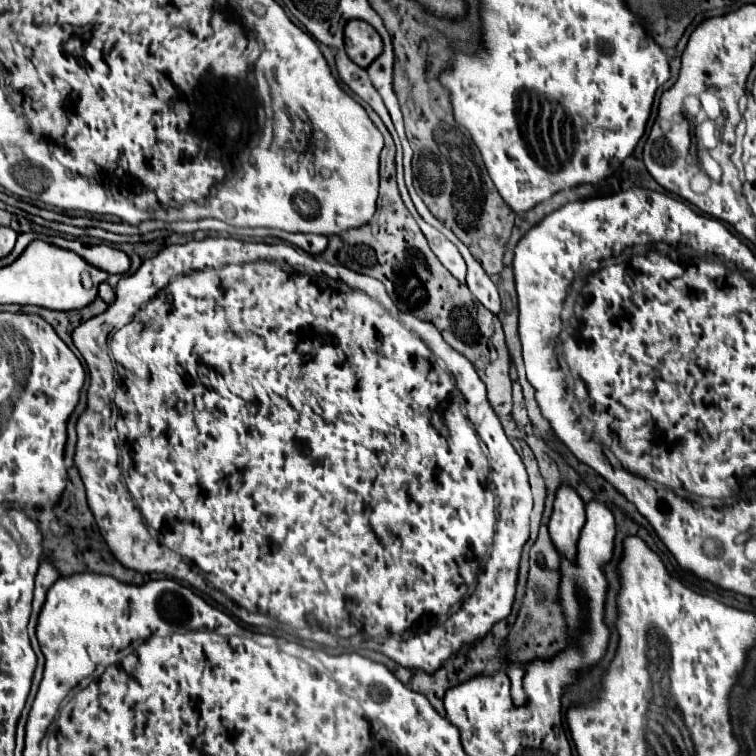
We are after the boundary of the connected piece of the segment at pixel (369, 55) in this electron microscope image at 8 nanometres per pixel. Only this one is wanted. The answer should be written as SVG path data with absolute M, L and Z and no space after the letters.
M353 20L345 26L345 48L357 66L369 68L371 62L381 56L383 42L373 26L361 20Z

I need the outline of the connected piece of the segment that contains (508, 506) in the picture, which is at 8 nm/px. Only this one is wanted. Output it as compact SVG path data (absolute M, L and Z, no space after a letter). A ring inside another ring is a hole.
M215 236L201 242L187 242L183 246L167 246L155 258L145 260L135 274L123 276L115 288L117 300L105 310L105 314L99 314L73 330L73 344L85 358L91 376L87 410L77 420L75 464L79 466L79 474L85 482L97 526L107 546L123 566L143 574L163 572L171 578L187 580L221 606L241 606L251 612L237 614L245 624L257 626L255 612L259 612L273 618L273 628L283 628L287 634L301 640L313 640L331 648L353 646L377 650L405 668L425 670L431 674L451 654L459 652L463 644L473 644L483 638L495 622L511 614L519 558L525 542L529 540L529 514L533 506L527 472L523 462L517 462L521 458L507 440L499 418L489 418L493 408L487 400L485 384L477 376L473 364L447 346L435 326L419 320L413 312L401 312L379 280L354 272L342 264L331 264L307 255L289 244L275 246ZM251 264L261 264L265 274L257 272ZM479 438L487 446L489 454ZM489 542L491 556L485 558Z

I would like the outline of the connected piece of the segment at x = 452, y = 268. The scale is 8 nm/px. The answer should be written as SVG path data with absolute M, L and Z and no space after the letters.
M427 232L427 240L431 250L435 252L435 256L441 260L441 264L459 280L465 282L465 260L459 254L457 246L453 242L449 242L443 234L439 232Z

